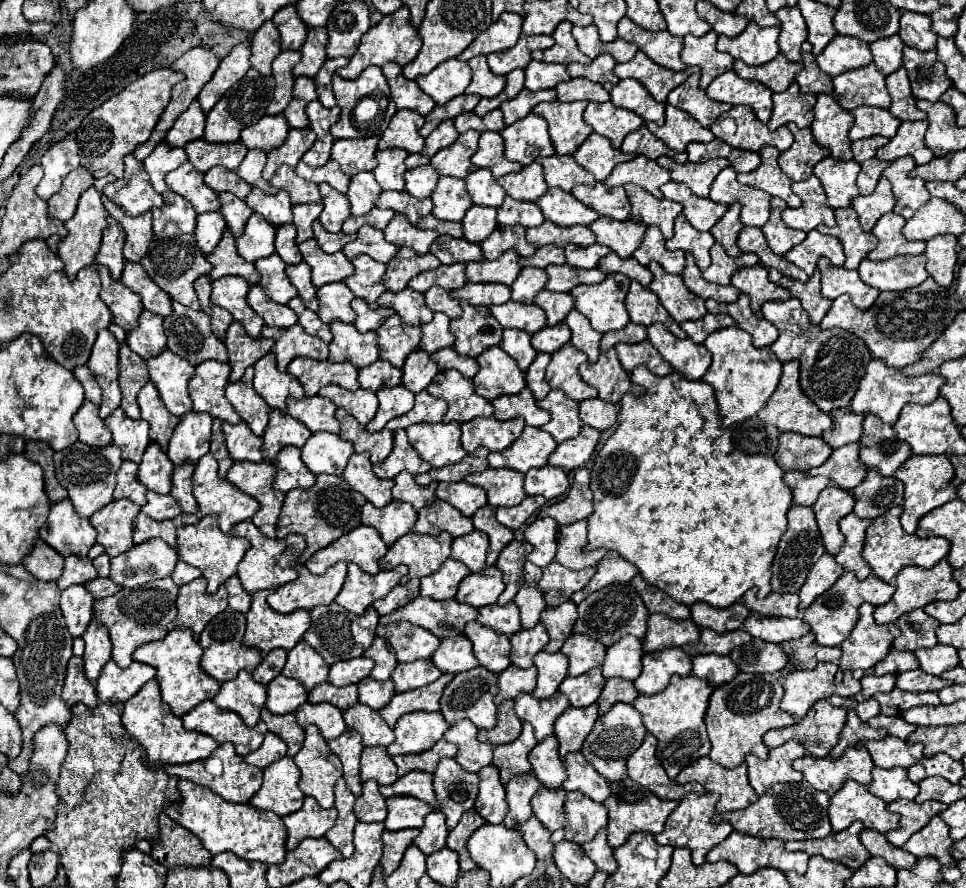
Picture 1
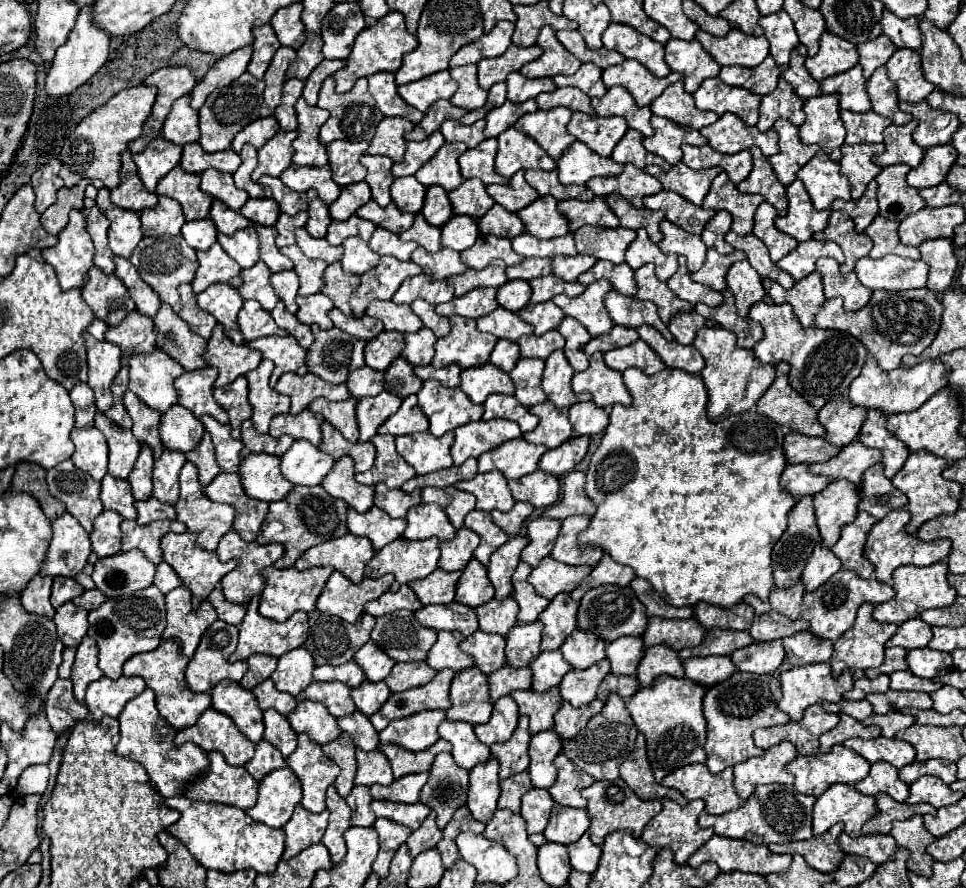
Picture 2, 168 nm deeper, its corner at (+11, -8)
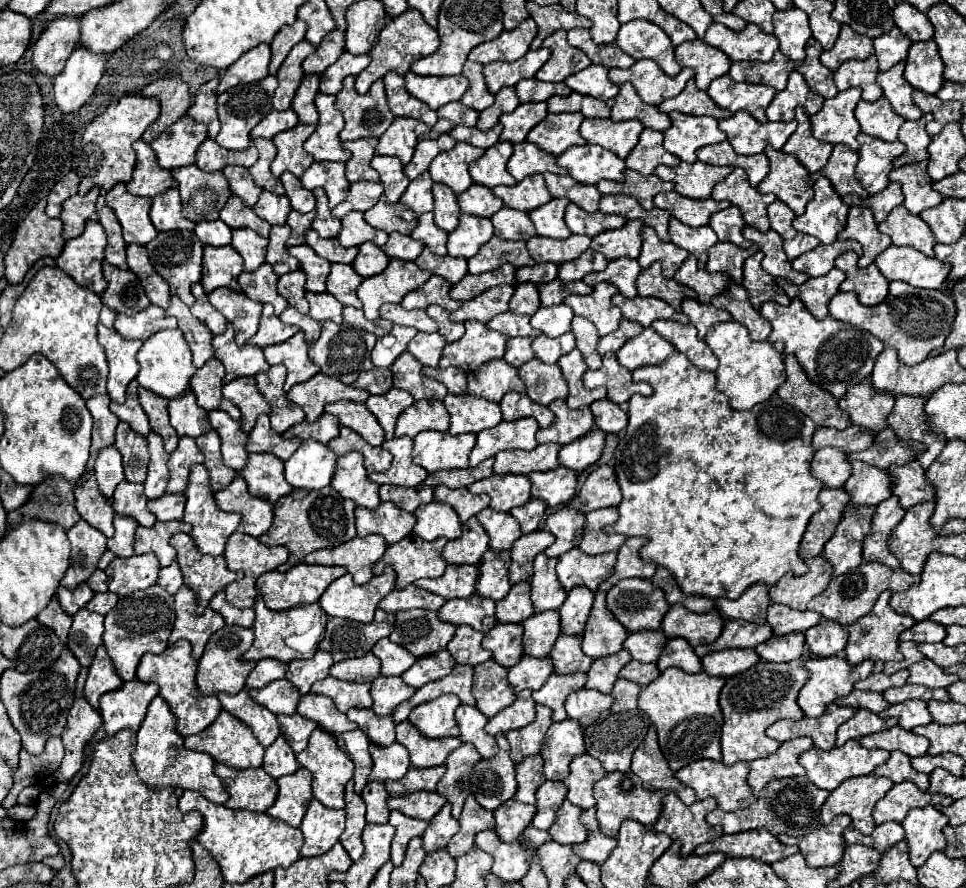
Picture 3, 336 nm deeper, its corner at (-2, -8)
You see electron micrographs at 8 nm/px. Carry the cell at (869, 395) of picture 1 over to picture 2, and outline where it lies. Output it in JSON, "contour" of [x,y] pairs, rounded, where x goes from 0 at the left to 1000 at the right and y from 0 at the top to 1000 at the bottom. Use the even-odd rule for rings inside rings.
{"contour":[[[898,401],[898,408],[887,428],[879,435],[879,450],[883,457],[893,457],[898,462],[912,462],[914,466],[931,466],[931,464],[945,464],[953,455],[958,455],[966,444],[978,437],[978,412],[974,408],[953,408],[951,412],[939,414],[931,412],[931,417],[916,419],[908,412],[904,401]]]}

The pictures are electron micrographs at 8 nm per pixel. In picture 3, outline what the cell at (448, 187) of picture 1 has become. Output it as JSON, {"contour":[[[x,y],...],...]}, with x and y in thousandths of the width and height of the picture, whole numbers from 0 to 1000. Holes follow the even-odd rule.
{"contour":[[[449,207],[447,218],[449,218],[449,248],[453,257],[468,261],[474,255],[474,243],[476,243],[472,218],[458,207]]]}

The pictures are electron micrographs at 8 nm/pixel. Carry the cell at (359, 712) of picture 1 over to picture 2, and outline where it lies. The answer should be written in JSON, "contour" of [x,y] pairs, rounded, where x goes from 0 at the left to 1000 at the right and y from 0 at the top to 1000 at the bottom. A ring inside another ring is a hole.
{"contour":[[[367,800],[365,804],[359,804],[355,809],[349,811],[353,824],[359,824],[367,840],[382,847],[382,845],[390,845],[392,842],[392,829],[390,822],[384,818],[382,809],[378,804],[374,804],[372,800]]]}

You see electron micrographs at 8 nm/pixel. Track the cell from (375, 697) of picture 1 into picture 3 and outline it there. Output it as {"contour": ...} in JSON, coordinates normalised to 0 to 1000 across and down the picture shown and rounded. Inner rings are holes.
{"contour":[[[391,761],[385,768],[385,800],[391,806],[402,806],[410,800],[412,793],[424,788],[424,784],[431,779],[431,775],[422,773],[416,768],[416,764],[412,761]]]}

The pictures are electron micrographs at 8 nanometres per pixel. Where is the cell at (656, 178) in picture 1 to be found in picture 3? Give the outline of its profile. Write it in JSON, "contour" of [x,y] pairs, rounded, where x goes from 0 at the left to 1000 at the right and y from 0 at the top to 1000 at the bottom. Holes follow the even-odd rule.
{"contour":[[[646,191],[646,205],[634,205],[634,203],[623,203],[617,207],[621,218],[652,218],[656,221],[667,234],[675,234],[675,223],[683,216],[694,216],[698,214],[698,205],[687,205],[681,198],[665,198],[656,191]]]}

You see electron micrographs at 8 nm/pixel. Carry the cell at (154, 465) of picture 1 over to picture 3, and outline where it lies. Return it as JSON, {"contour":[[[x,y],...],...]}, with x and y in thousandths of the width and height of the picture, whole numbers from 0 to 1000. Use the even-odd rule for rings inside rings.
{"contour":[[[155,486],[151,491],[151,498],[153,498],[153,507],[155,507],[155,523],[153,523],[153,538],[149,543],[149,550],[151,550],[151,559],[155,563],[159,563],[172,554],[174,511],[172,511],[168,493],[164,489]]]}

